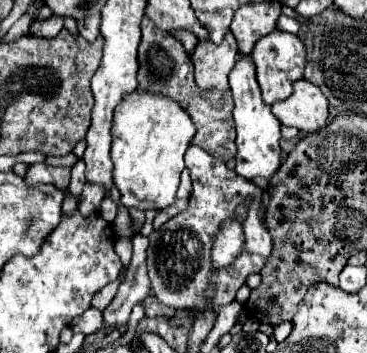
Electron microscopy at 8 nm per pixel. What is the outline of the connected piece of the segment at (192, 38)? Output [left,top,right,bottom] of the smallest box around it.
[173,30,197,54]

